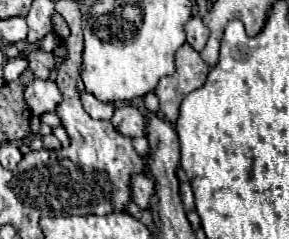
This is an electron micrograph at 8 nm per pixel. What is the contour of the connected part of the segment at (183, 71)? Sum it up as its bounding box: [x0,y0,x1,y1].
[154,44,208,124]

